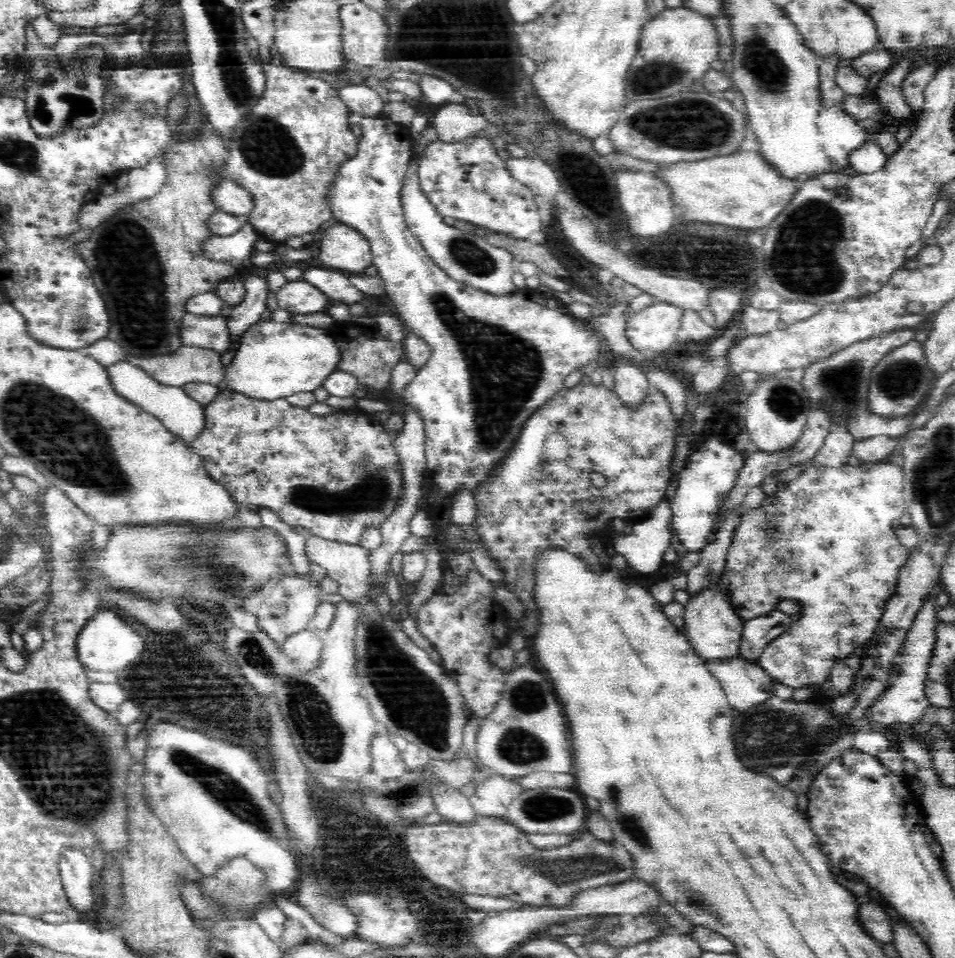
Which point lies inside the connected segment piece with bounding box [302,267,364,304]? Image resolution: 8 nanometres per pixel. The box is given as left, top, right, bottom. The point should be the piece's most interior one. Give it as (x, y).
(334, 284)

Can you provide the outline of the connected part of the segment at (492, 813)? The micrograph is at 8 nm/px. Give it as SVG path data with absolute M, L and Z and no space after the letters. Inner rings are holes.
M494 774L491 780L476 786L469 800L478 816L504 818L508 806L520 794L524 794L524 789L518 782Z

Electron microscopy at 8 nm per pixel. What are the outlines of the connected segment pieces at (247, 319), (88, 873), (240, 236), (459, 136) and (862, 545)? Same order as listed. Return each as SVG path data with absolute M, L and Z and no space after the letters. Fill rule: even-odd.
M250 274L244 276L246 296L238 305L231 308L231 314L227 320L229 337L232 342L242 338L247 331L256 325L266 312L268 292L270 290L268 281L260 275Z
M68 848L63 850L58 868L68 905L78 913L90 914L96 904L95 891L90 887L96 878L92 859L82 850Z
M250 222L228 236L212 235L201 244L201 255L218 262L239 262L251 258L260 236Z
M469 102L448 103L435 113L429 124L442 142L458 142L489 126L486 117L482 114L473 116L473 112L474 107Z
M808 462L806 466L801 466L792 474L793 477L790 478L790 481L776 489L773 499L766 497L756 509L744 507L745 511L734 531L734 538L726 553L725 568L719 582L722 583L724 590L730 591L731 602L734 603L736 614L744 621L776 610L780 600L790 599L792 602L799 602L801 610L799 620L792 621L786 632L780 634L776 640L768 642L768 646L764 646L758 660L765 672L775 681L796 689L804 685L818 685L828 682L832 674L832 667L836 662L844 661L850 655L856 655L856 650L863 650L861 654L868 650L868 646L871 645L878 632L879 620L883 616L884 607L887 605L888 599L896 592L900 570L908 562L911 550L900 544L892 525L894 520L898 520L905 513L902 466L887 462L872 465L867 469L862 468L861 465L852 466L849 464L834 468L826 465L810 465Z

